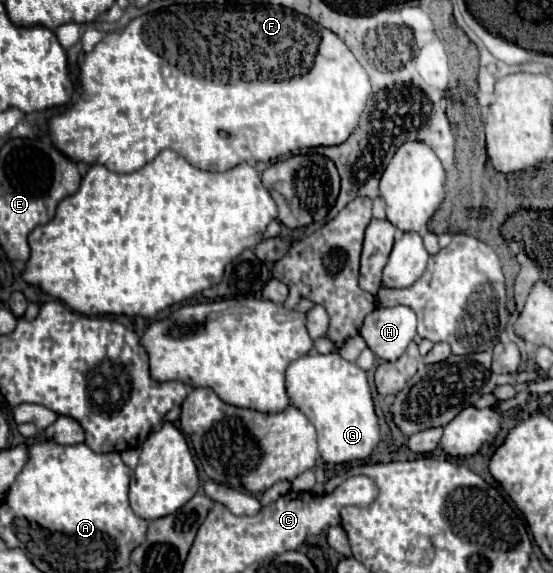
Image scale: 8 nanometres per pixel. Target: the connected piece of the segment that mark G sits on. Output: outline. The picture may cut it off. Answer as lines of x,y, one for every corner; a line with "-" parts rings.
311,352
287,368
287,394
315,426
319,454
325,462
343,464
369,458
381,442
379,418
375,414
371,388
365,370
343,360
339,354

